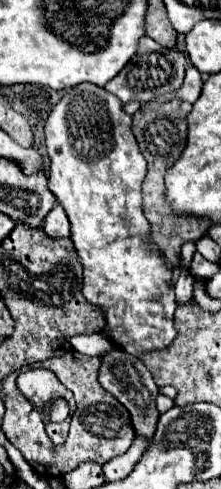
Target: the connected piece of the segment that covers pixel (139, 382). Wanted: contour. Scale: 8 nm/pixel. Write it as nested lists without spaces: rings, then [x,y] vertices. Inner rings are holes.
[[[114,348],[110,354],[100,356],[100,374],[98,382],[104,390],[108,390],[130,414],[132,418],[132,428],[136,430],[136,436],[144,436],[148,440],[148,446],[152,444],[152,436],[156,432],[156,422],[158,422],[158,408],[156,408],[156,396],[158,396],[158,386],[148,372],[148,368],[142,364],[140,358],[134,358],[118,348]]]

